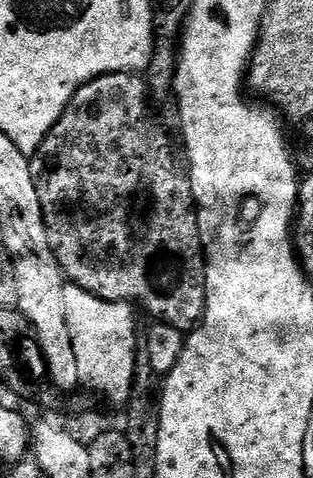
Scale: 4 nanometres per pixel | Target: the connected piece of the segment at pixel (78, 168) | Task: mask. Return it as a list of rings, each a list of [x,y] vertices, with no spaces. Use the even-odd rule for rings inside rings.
[[[112,72],[106,76],[97,76],[91,82],[87,82],[71,98],[67,110],[55,122],[55,126],[43,138],[43,142],[32,153],[29,165],[33,171],[33,181],[35,190],[39,194],[39,206],[43,210],[45,219],[45,229],[47,238],[51,242],[51,250],[59,262],[62,272],[65,274],[66,281],[78,284],[83,290],[95,294],[104,300],[119,302],[120,300],[133,301],[146,312],[153,316],[154,321],[175,326],[183,333],[190,333],[201,322],[205,314],[205,249],[201,242],[201,231],[197,225],[197,200],[191,190],[191,182],[186,173],[173,164],[173,148],[169,145],[169,136],[149,117],[149,112],[145,109],[145,100],[147,101],[147,84],[140,75],[132,72]],[[141,176],[149,176],[149,196],[153,199],[153,209],[149,212],[149,229],[145,232],[141,244],[133,248],[133,232],[125,223],[129,220],[129,207],[133,204],[133,195],[137,192],[137,187],[141,184]]]

